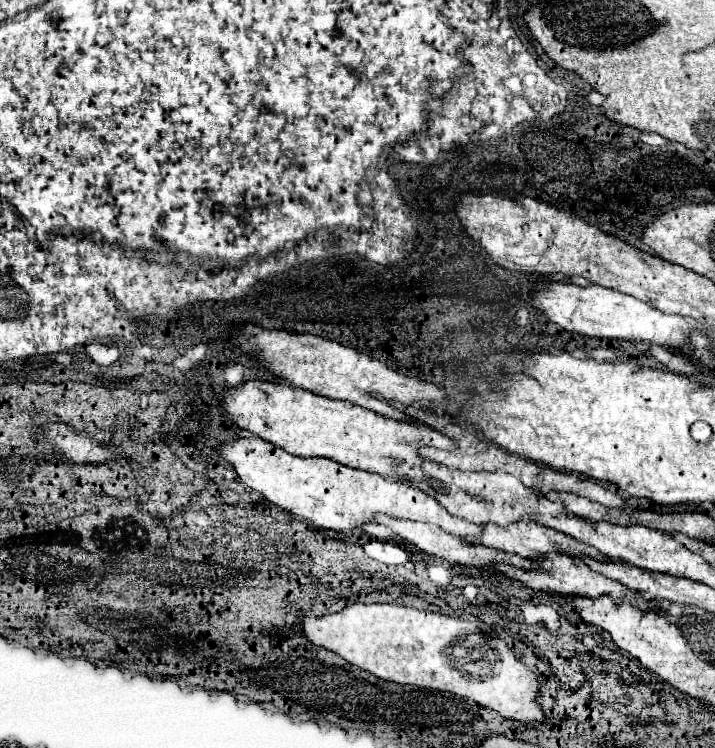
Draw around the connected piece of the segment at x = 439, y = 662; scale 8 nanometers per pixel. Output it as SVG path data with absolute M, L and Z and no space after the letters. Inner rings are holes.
M356 602L336 614L326 616L304 616L302 620L304 636L320 648L336 652L352 666L366 670L382 680L410 684L426 690L452 692L460 698L470 698L484 708L492 708L504 718L528 722L544 722L544 712L538 704L542 684L538 676L526 668L526 664L512 650L496 650L492 640L476 640L476 630L470 630L470 622L454 622L454 618L440 612L414 610L396 604L362 604Z

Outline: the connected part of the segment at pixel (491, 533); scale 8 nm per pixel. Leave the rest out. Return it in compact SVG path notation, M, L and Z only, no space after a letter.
M520 520L520 522L508 524L508 526L482 524L482 534L480 534L480 538L476 538L476 540L464 538L464 540L466 540L466 542L472 542L472 544L484 544L484 546L490 546L490 548L496 548L496 550L512 552L512 554L518 554L518 556L522 556L522 558L534 558L536 554L560 552L558 548L554 548L554 544L558 544L558 546L562 546L562 550L566 550L566 552L582 552L582 554L588 554L588 556L592 556L592 558L596 558L596 560L608 560L606 556L600 556L600 552L596 552L596 548L588 548L586 544L578 544L578 542L572 540L570 536L564 536L562 532L556 532L556 530L552 530L552 528L534 524L532 520Z

